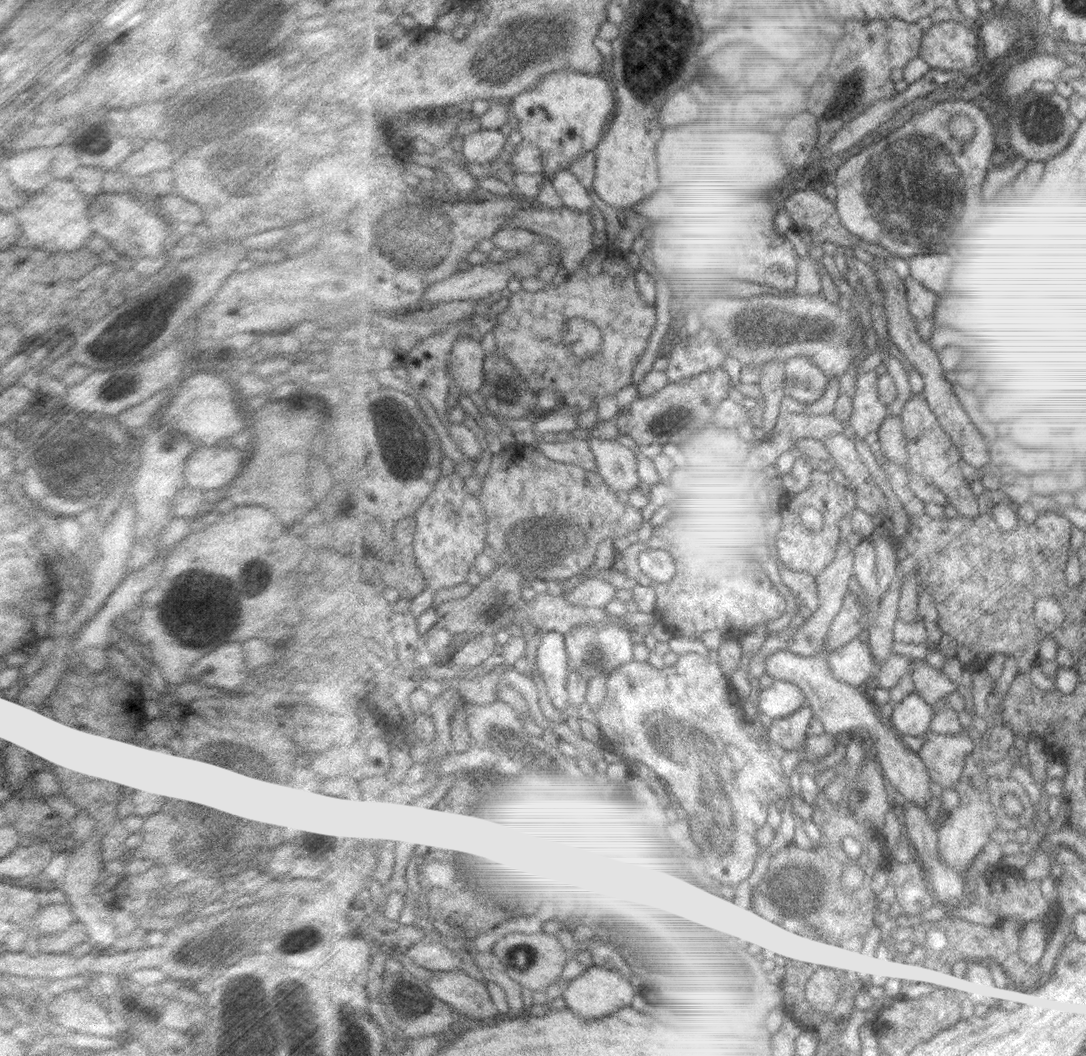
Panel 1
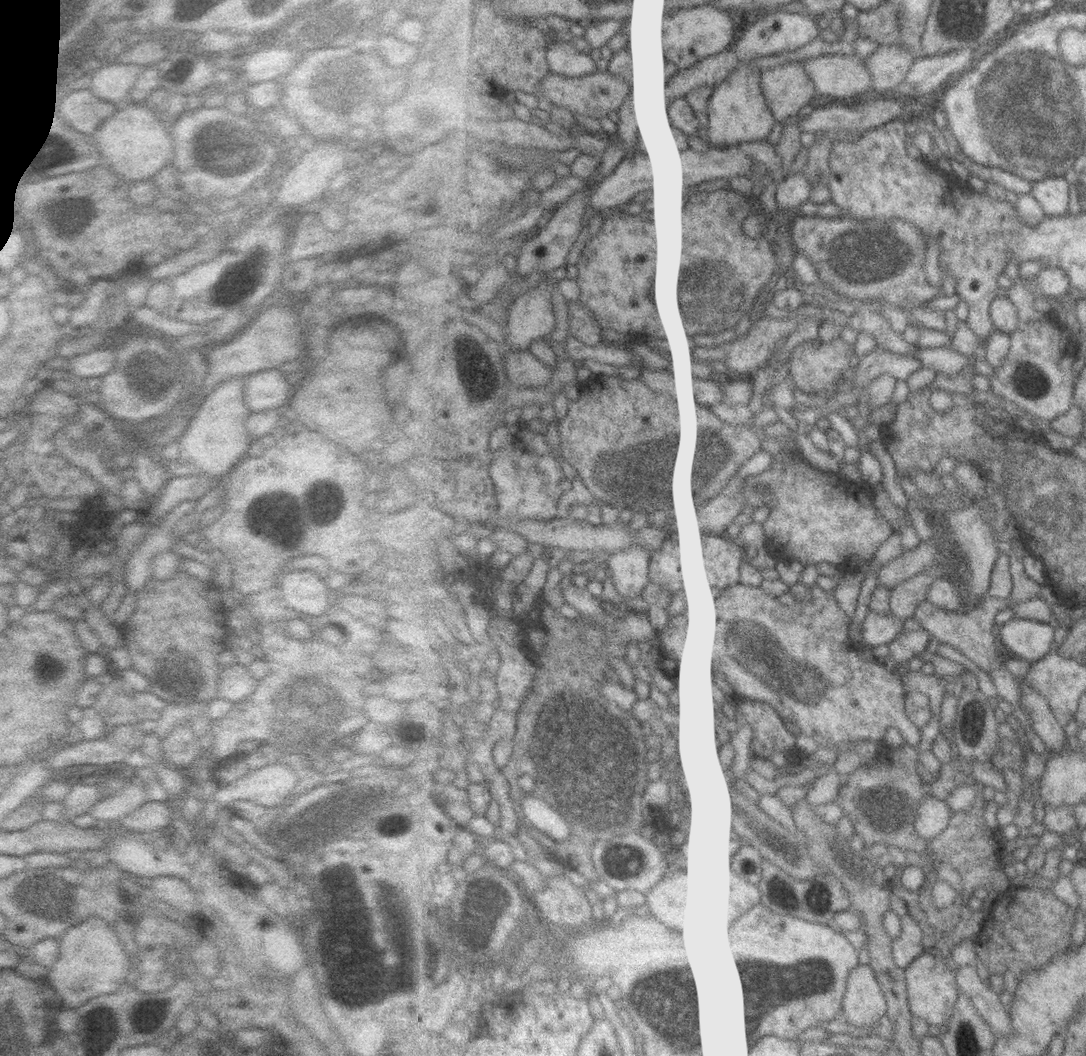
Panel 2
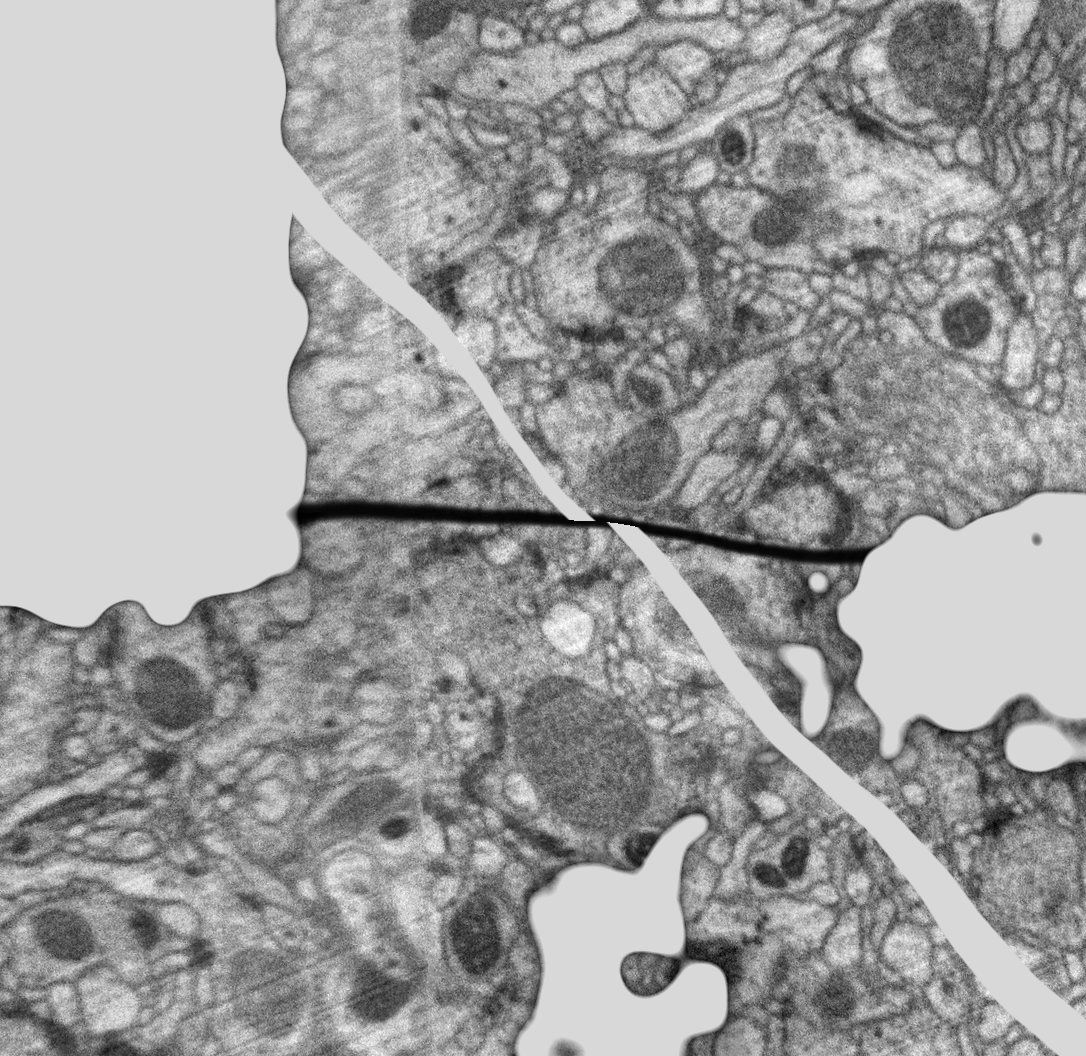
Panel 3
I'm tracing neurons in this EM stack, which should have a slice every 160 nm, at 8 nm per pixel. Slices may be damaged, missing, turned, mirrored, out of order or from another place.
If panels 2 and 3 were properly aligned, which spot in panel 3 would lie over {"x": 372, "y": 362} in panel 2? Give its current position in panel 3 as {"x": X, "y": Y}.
{"x": 334, "y": 400}

